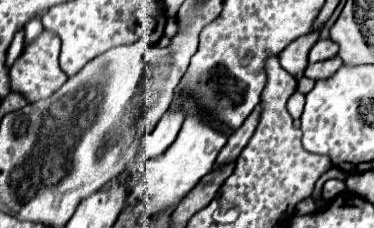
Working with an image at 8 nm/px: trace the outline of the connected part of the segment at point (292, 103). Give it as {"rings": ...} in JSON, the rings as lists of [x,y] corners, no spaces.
{"rings":[[[296,91],[287,102],[287,110],[293,119],[299,119],[304,109],[305,95]]]}

